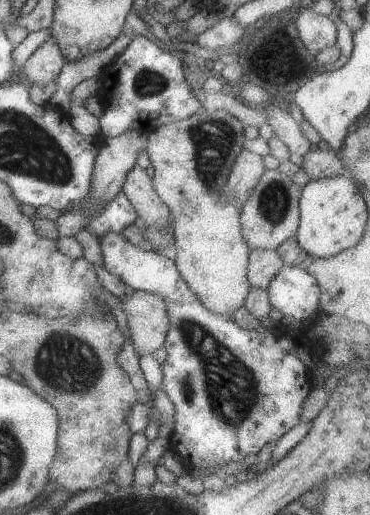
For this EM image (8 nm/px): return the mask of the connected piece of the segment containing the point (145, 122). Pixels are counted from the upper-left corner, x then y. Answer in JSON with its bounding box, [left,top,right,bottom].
[93,35,203,138]

